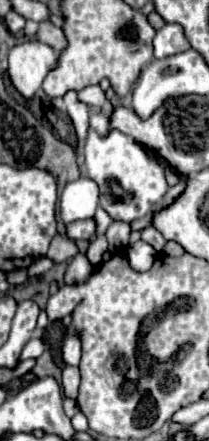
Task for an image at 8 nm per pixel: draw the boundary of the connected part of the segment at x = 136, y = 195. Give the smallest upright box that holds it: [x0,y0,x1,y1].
[86,130,168,222]

